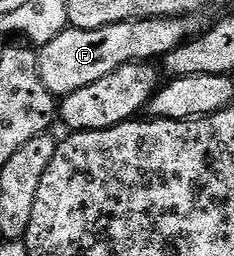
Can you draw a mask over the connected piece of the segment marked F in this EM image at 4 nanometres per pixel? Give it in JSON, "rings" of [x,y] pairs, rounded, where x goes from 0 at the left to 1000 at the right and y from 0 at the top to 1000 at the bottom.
{"rings":[[[624,70],[598,86],[466,94],[449,109],[410,117],[325,117],[316,109],[256,117],[235,148],[205,148],[197,164],[179,168],[175,191],[162,199],[175,313],[192,328],[192,344],[209,344],[209,359],[239,375],[329,359],[329,344],[363,344],[363,328],[397,328],[397,313],[432,313],[432,297],[466,297],[466,281],[556,242],[624,246],[632,234],[692,230],[697,215],[739,203],[739,188],[803,160],[799,98],[803,90],[774,70]]]}

